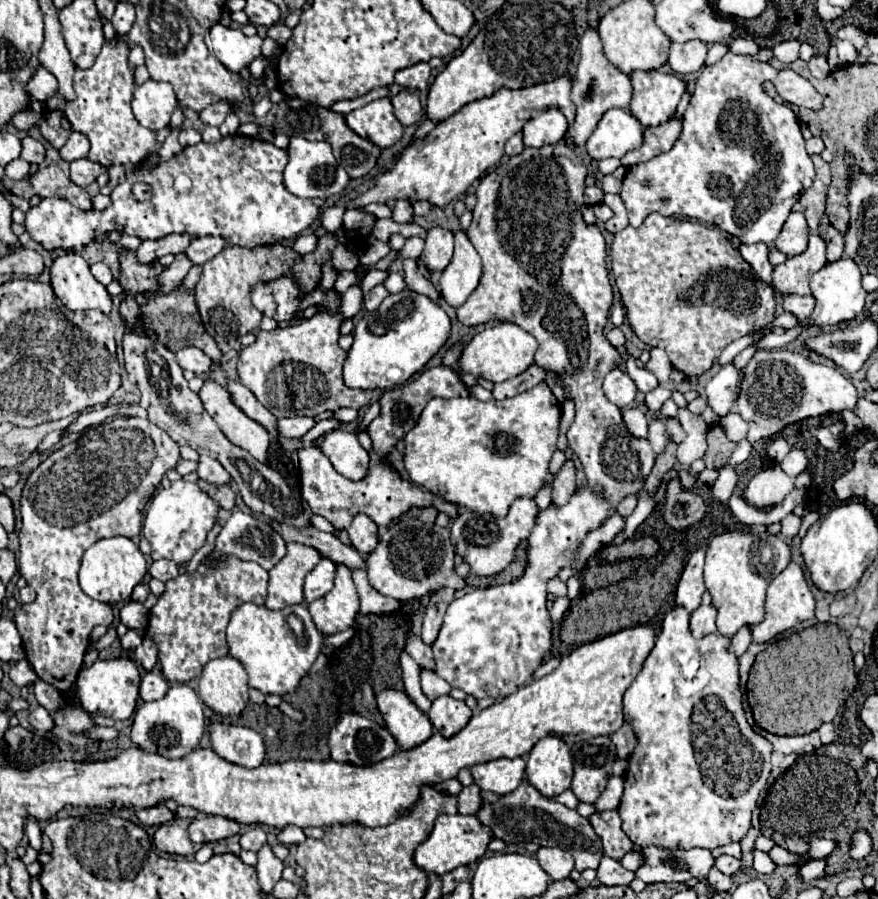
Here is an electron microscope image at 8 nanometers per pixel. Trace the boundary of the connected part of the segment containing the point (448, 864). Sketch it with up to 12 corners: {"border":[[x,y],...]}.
{"border":[[440,814],[414,862],[428,874],[472,864],[494,840],[478,816]]}

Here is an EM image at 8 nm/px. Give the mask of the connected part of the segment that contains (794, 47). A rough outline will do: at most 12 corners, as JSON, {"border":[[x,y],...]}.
{"border":[[798,40],[780,42],[772,48],[782,64],[798,60]]}

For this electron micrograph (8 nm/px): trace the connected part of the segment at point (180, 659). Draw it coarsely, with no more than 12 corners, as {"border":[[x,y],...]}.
{"border":[[238,560],[168,580],[150,610],[162,674],[190,682],[228,656],[234,608],[266,602],[268,572]]}

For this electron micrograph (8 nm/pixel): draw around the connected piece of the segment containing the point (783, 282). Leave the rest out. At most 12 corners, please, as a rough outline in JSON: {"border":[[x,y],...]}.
{"border":[[810,234],[808,250],[772,272],[782,296],[808,296],[810,276],[826,264],[826,244]]}

